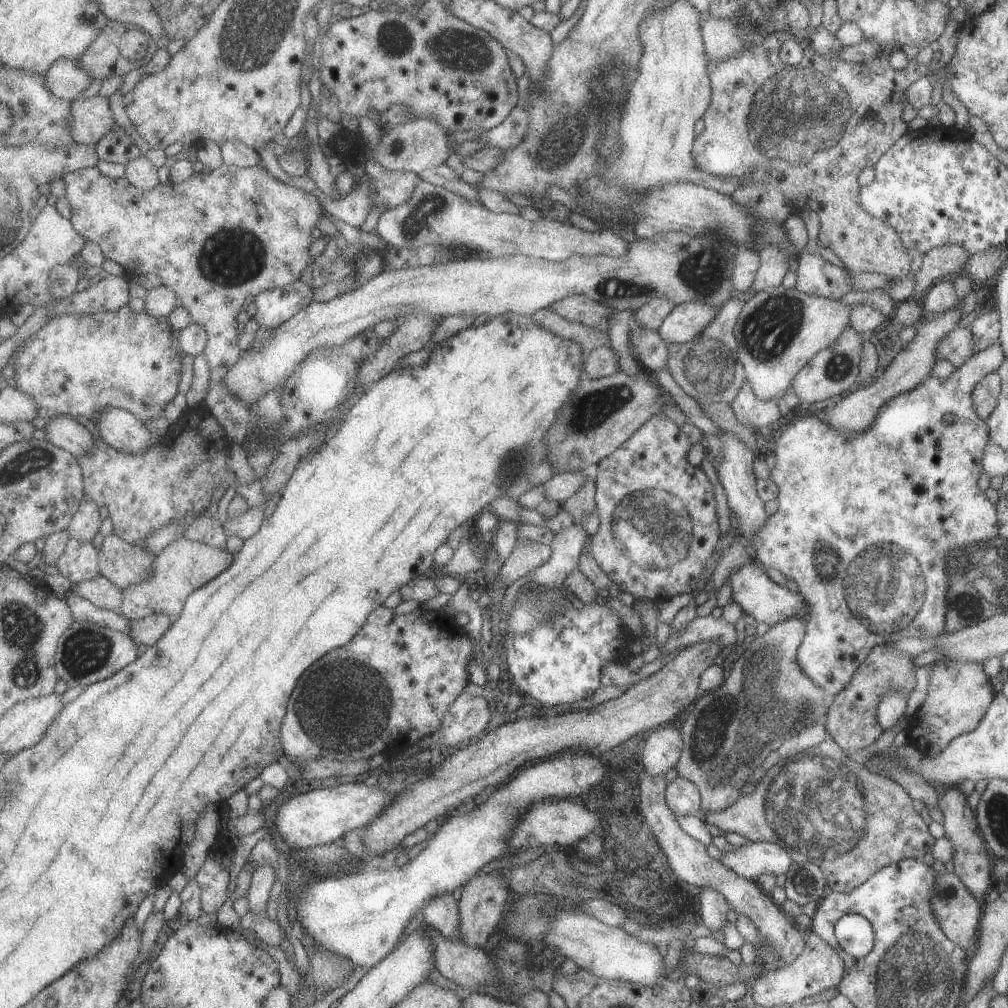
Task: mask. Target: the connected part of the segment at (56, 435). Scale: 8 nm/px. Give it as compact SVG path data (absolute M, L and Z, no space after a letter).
M55 415L50 417L44 426L45 439L64 448L67 452L74 454L77 458L84 454L92 453L96 438L86 428L77 422L71 415Z

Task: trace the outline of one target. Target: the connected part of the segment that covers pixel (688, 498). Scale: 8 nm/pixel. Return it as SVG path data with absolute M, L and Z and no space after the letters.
M664 414L650 416L621 446L618 446L611 454L599 459L596 463L596 478L594 492L594 512L599 519L599 527L594 536L589 536L588 551L598 562L600 569L617 584L619 590L629 592L635 598L635 601L647 600L650 602L667 601L672 596L681 593L688 593L695 589L695 584L701 578L701 572L707 564L707 560L717 542L719 542L720 530L718 529L718 516L716 513L716 502L714 499L713 485L709 482L707 475L701 467L692 467L686 459L687 451L691 445L689 436L685 435L679 427Z

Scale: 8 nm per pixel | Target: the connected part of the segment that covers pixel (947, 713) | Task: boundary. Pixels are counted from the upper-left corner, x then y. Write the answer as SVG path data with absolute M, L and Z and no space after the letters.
M942 658L932 667L929 677L926 697L911 715L905 732L908 744L921 754L938 756L953 738L977 728L995 692L980 662L943 661Z

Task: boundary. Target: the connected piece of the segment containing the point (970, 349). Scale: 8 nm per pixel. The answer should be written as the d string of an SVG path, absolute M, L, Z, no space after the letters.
M955 327L943 335L936 347L936 360L949 361L954 368L961 366L974 353L974 340L969 328Z

